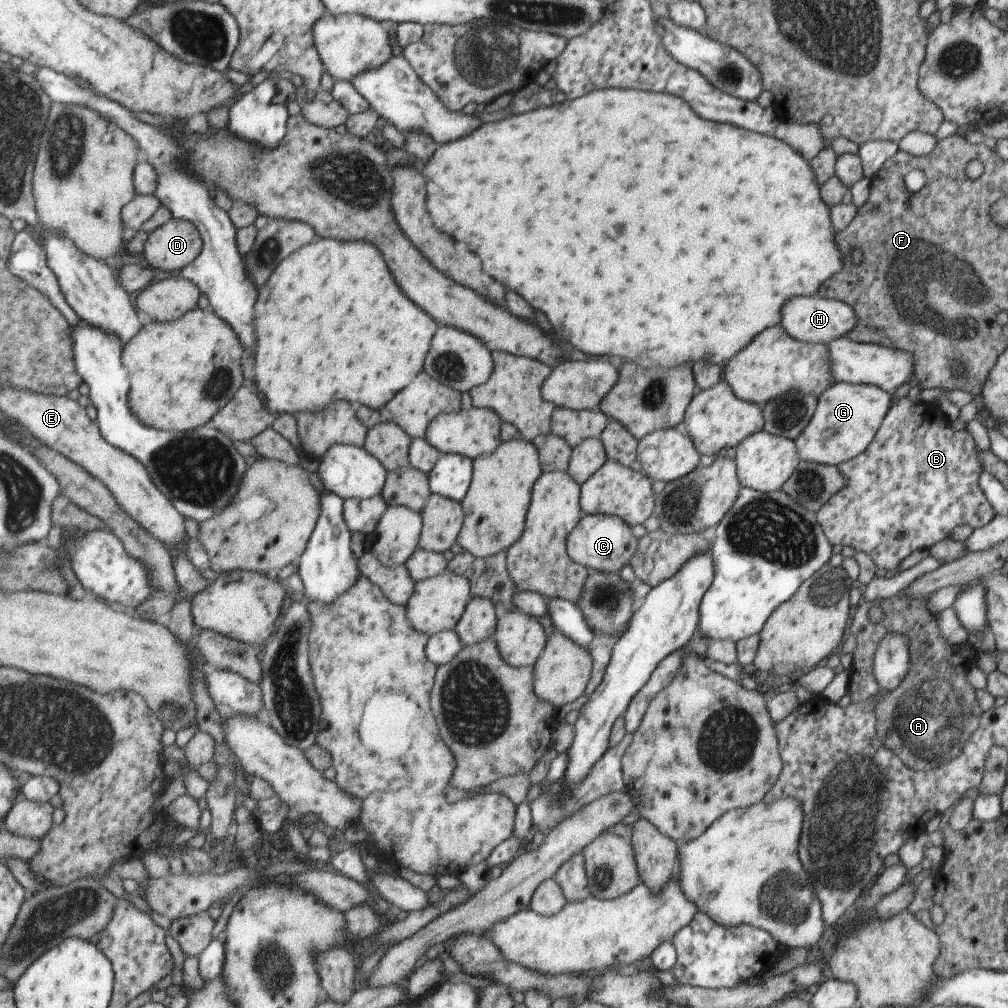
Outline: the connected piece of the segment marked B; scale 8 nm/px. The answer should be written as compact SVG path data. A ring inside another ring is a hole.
M893 398L893 406L887 410L883 421L877 430L873 440L869 442L865 452L861 452L860 455L855 456L853 459L847 460L845 463L839 464L836 468L843 478L843 487L837 494L831 496L825 504L817 510L816 520L819 522L821 529L824 530L825 537L828 538L829 544L833 544L833 547L838 550L841 547L852 548L856 552L863 552L863 554L869 555L869 558L873 561L876 569L885 569L887 571L896 571L897 566L903 558L909 556L914 550L929 549L933 544L943 540L947 537L947 534L959 526L959 524L965 524L972 529L977 529L985 526L987 520L991 522L991 516L995 516L995 512L991 512L991 504L987 504L987 500L981 492L981 488L977 486L977 474L979 474L979 458L976 456L977 448L974 444L973 438L969 432L965 432L964 426L961 425L961 430L953 430L945 415L941 412L940 408L931 403L909 402L909 399Z

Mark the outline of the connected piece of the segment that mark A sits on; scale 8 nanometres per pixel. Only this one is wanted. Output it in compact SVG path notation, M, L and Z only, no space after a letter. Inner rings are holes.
M903 591L891 598L865 601L854 610L849 633L855 637L857 647L849 673L847 694L851 703L863 704L878 692L873 676L873 656L877 644L888 634L901 634L907 638L909 665L907 674L898 687L875 700L877 738L885 748L905 767L931 770L944 762L949 762L961 754L961 748L968 742L977 728L977 720L983 710L975 702L975 692L965 680L965 664L973 660L959 654L958 647L947 644L939 636L936 614L925 608L927 599L907 598ZM870 608L880 608L884 615L878 623L867 619ZM961 668L961 670L953 670Z

